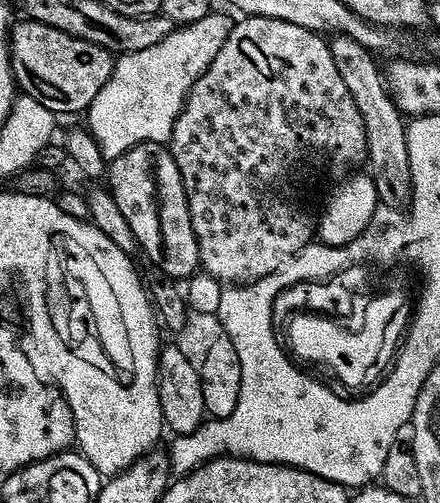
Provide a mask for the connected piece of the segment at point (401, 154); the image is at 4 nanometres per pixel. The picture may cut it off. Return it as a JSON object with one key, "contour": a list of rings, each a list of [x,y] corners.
{"contour":[[[335,34],[330,40],[334,65],[350,91],[355,106],[363,116],[364,130],[367,131],[366,167],[375,184],[379,204],[397,213],[405,212],[412,201],[412,176],[410,175],[408,134],[403,114],[393,103],[391,94],[379,71],[377,58],[360,43],[344,34]]]}

